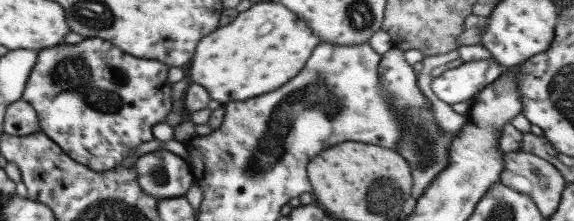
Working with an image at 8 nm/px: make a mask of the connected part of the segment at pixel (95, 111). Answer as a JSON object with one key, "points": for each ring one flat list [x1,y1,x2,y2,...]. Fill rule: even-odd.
{"points":[[87,38,79,44,59,43,39,49,22,95,36,112,39,130,48,136,69,158,97,172,111,170,141,142,153,140,151,127,164,122,171,110,171,86,164,62,137,58,113,46,109,41]]}

